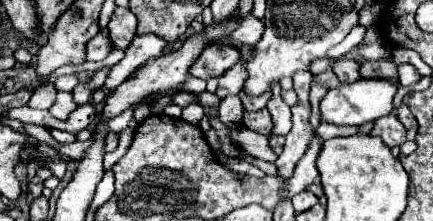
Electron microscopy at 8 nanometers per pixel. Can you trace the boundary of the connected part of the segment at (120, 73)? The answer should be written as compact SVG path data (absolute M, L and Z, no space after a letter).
M149 33L149 35L135 35L131 47L125 51L123 61L119 61L117 65L111 67L109 77L105 79L103 87L109 91L115 91L137 67L145 65L149 59L155 59L163 53L163 49L167 47L167 43L163 41L163 37Z

